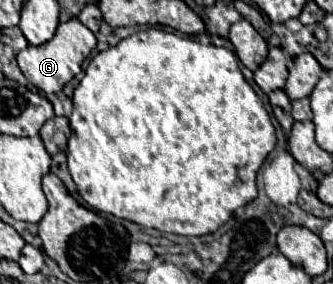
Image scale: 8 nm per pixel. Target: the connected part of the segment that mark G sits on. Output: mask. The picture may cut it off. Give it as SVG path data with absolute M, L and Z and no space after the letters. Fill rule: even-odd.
M69 19L65 23L59 23L57 33L51 41L39 45L39 47L25 47L23 51L17 53L17 63L19 69L23 71L23 75L41 91L45 93L59 93L63 89L63 85L67 81L71 81L75 77L75 73L79 73L81 63L85 61L85 57L95 49L97 39L95 35L79 21L79 19Z

